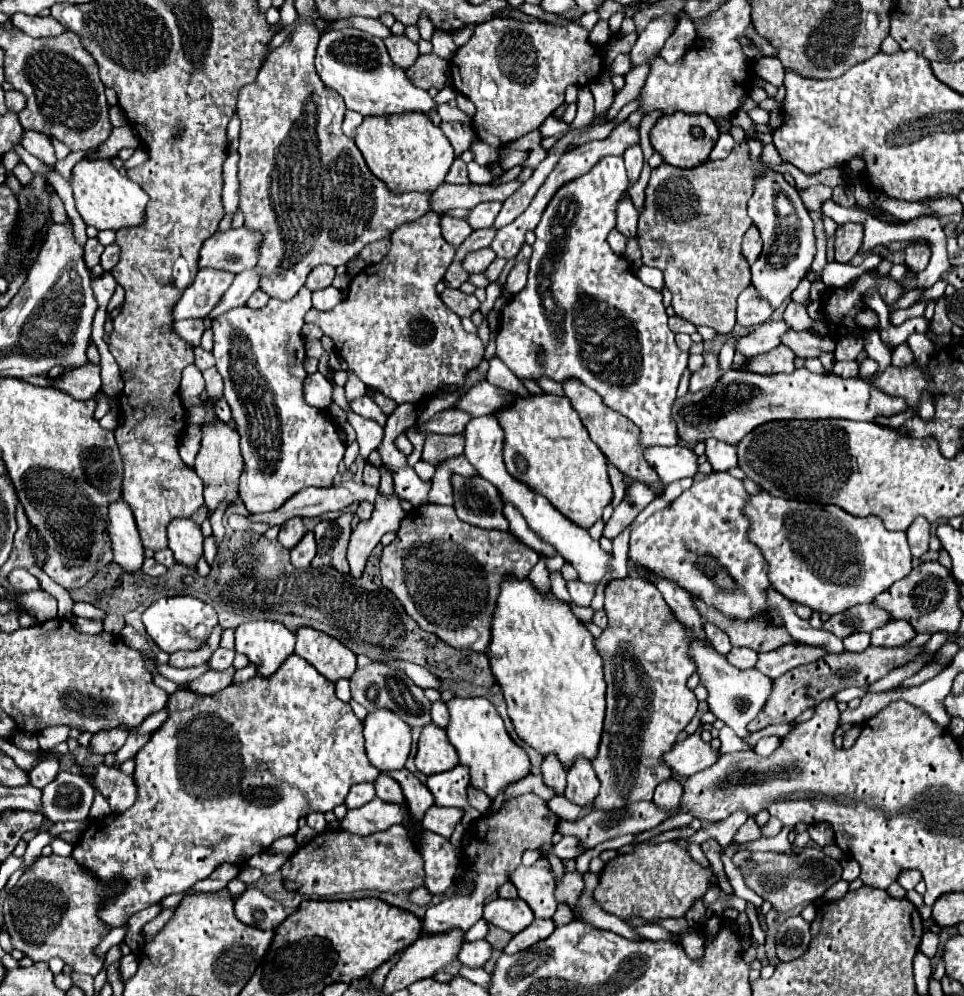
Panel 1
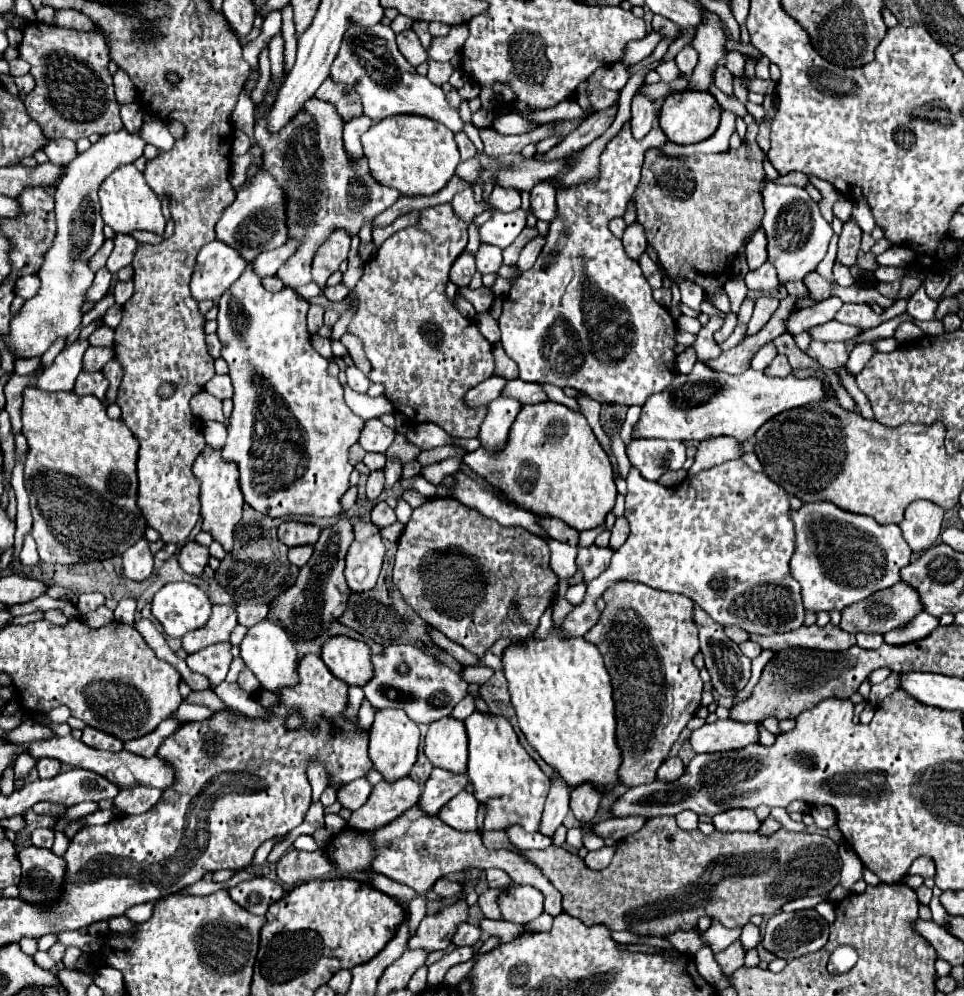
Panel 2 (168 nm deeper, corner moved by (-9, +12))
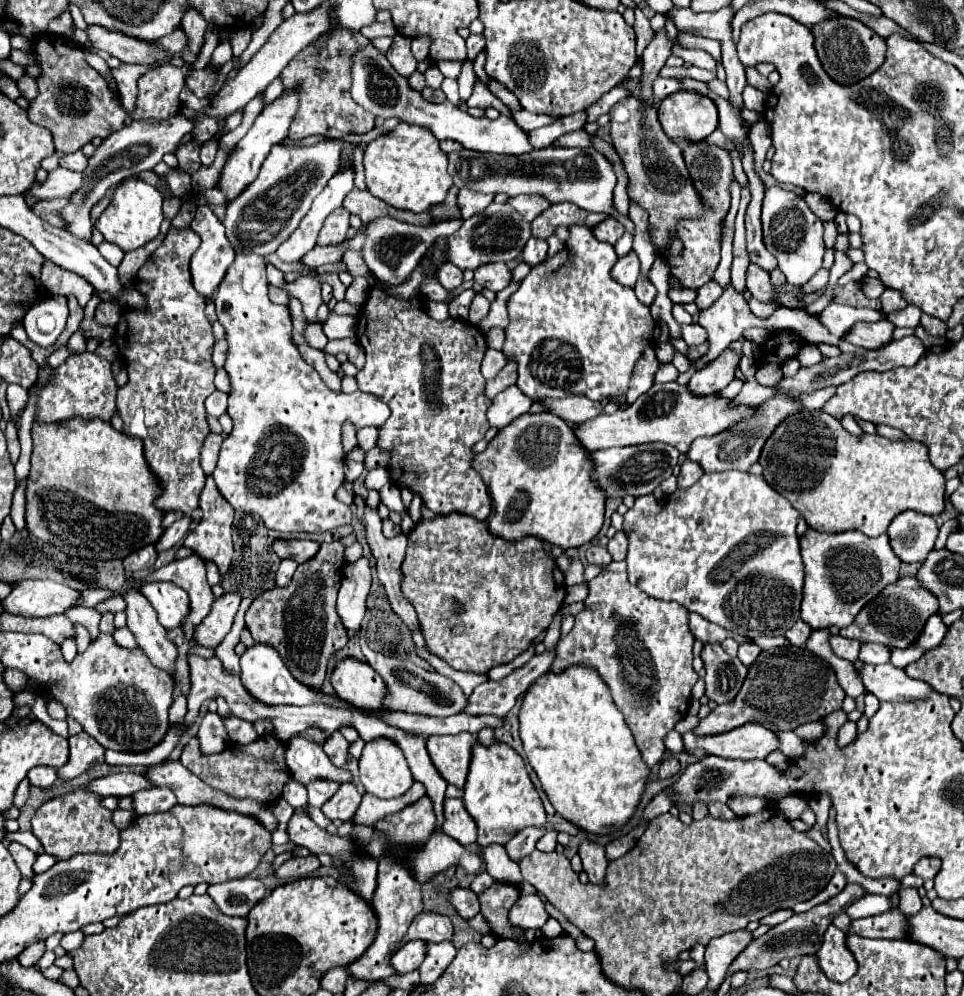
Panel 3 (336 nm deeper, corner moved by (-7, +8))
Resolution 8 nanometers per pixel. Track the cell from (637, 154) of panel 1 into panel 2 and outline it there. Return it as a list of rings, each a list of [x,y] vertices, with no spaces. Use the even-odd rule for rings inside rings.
[[[635,95],[633,97],[633,105],[631,105],[631,129],[633,129],[633,137],[635,139],[643,139],[655,121],[655,109],[653,109],[653,101],[643,97],[643,95]]]

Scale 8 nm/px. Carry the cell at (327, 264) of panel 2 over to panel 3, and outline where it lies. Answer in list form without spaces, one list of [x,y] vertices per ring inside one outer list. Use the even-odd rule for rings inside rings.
[[[335,209],[323,223],[317,245],[337,245],[345,239],[345,233],[349,229],[349,211],[347,209]]]

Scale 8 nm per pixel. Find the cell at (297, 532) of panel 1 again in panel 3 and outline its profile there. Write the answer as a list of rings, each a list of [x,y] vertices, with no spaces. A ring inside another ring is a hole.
[[[275,541],[273,551],[279,559],[293,559],[297,563],[309,561],[319,549],[319,543],[315,541]]]

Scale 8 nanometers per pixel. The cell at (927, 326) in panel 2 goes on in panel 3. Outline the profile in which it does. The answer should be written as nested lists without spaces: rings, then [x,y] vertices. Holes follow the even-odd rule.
[[[887,319],[875,321],[875,323],[857,323],[845,335],[845,339],[857,347],[863,347],[863,349],[879,349],[879,347],[891,343],[893,329],[895,327]]]

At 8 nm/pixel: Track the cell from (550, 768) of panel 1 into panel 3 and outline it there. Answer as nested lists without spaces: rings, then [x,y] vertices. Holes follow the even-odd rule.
[[[547,827],[543,829],[523,829],[519,831],[507,845],[505,845],[505,851],[509,855],[509,859],[513,859],[515,863],[521,861],[521,857],[527,857],[533,849],[535,849],[535,841],[547,833]]]

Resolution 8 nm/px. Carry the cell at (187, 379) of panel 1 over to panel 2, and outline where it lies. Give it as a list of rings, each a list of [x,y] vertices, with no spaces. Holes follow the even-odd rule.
[[[207,421],[203,425],[203,435],[205,435],[207,445],[211,445],[215,449],[223,447],[225,439],[227,439],[227,425],[219,423],[219,421]]]

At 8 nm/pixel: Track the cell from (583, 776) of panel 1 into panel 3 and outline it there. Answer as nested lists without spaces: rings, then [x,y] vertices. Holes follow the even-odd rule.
[[[583,841],[579,847],[579,857],[583,861],[583,871],[587,873],[589,883],[601,885],[605,881],[605,871],[607,871],[607,859],[603,847],[591,841]]]

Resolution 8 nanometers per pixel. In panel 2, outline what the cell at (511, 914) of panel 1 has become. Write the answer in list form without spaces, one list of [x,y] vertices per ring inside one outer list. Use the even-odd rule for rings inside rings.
[[[513,885],[497,897],[505,921],[525,925],[543,913],[543,895],[535,887]]]

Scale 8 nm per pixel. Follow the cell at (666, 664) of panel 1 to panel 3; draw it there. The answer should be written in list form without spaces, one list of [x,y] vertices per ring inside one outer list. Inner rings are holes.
[[[603,571],[595,579],[591,579],[587,587],[589,587],[589,595],[583,601],[585,607],[575,615],[573,629],[559,639],[555,649],[555,661],[549,671],[563,673],[565,669],[575,665],[593,667],[611,689],[615,705],[625,715],[625,721],[635,737],[635,743],[641,751],[643,761],[649,767],[653,767],[655,763],[661,761],[665,753],[665,745],[663,745],[665,735],[675,727],[675,723],[683,717],[683,713],[687,713],[691,687],[699,677],[691,667],[691,661],[693,661],[691,649],[693,649],[695,637],[689,631],[689,621],[687,621],[689,611],[673,601],[647,597],[647,593],[643,593],[641,589],[629,583],[627,573]]]

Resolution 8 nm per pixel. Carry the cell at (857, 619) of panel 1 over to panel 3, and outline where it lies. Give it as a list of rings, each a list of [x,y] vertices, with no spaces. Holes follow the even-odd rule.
[[[915,575],[899,577],[895,583],[887,585],[873,601],[869,601],[861,613],[855,617],[855,621],[841,629],[841,637],[857,639],[861,643],[881,643],[887,647],[899,647],[907,649],[917,641],[921,635],[921,629],[925,627],[925,621],[937,613],[937,597],[933,597],[925,587],[919,585]]]

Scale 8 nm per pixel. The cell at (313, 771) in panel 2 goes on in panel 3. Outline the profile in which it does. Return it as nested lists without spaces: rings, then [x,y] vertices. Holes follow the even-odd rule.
[[[295,737],[287,743],[285,759],[287,759],[285,763],[291,775],[301,783],[309,783],[315,779],[331,779],[331,781],[341,781],[341,783],[351,781],[349,771],[337,769],[329,761],[321,745],[307,741],[303,737]]]

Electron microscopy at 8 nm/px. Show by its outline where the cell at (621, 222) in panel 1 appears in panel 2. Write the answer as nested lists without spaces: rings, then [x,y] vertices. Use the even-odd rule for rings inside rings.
[[[639,221],[627,225],[625,235],[623,235],[623,245],[625,245],[625,251],[631,259],[639,259],[639,255],[647,249],[645,229],[643,229],[643,225],[639,225]]]

